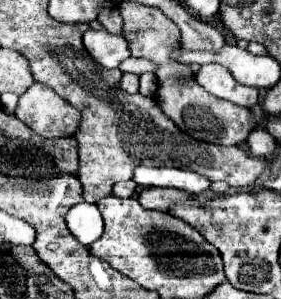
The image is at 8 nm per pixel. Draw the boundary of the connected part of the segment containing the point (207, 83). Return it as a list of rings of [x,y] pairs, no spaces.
[[[210,63],[210,65],[202,65],[202,69],[196,73],[196,81],[212,95],[232,101],[236,105],[242,107],[252,107],[258,103],[258,89],[248,87],[248,85],[240,85],[232,73],[228,69],[224,69],[222,65]]]

